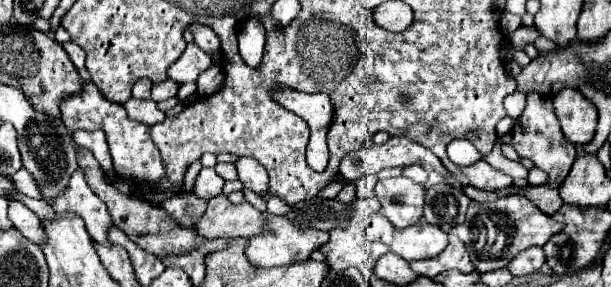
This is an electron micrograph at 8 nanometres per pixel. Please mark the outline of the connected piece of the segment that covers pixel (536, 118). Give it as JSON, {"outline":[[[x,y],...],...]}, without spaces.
{"outline":[[[536,92],[528,94],[526,110],[516,120],[514,130],[512,130],[512,146],[518,152],[518,156],[528,158],[534,166],[540,166],[542,170],[548,172],[548,182],[544,184],[546,188],[518,188],[518,192],[524,194],[542,212],[546,214],[556,212],[556,208],[560,208],[562,204],[558,196],[558,188],[560,188],[560,182],[564,182],[564,176],[568,176],[568,168],[572,168],[576,160],[576,146],[564,140],[564,134],[560,132],[560,122],[556,120],[550,96],[540,96]]]}

